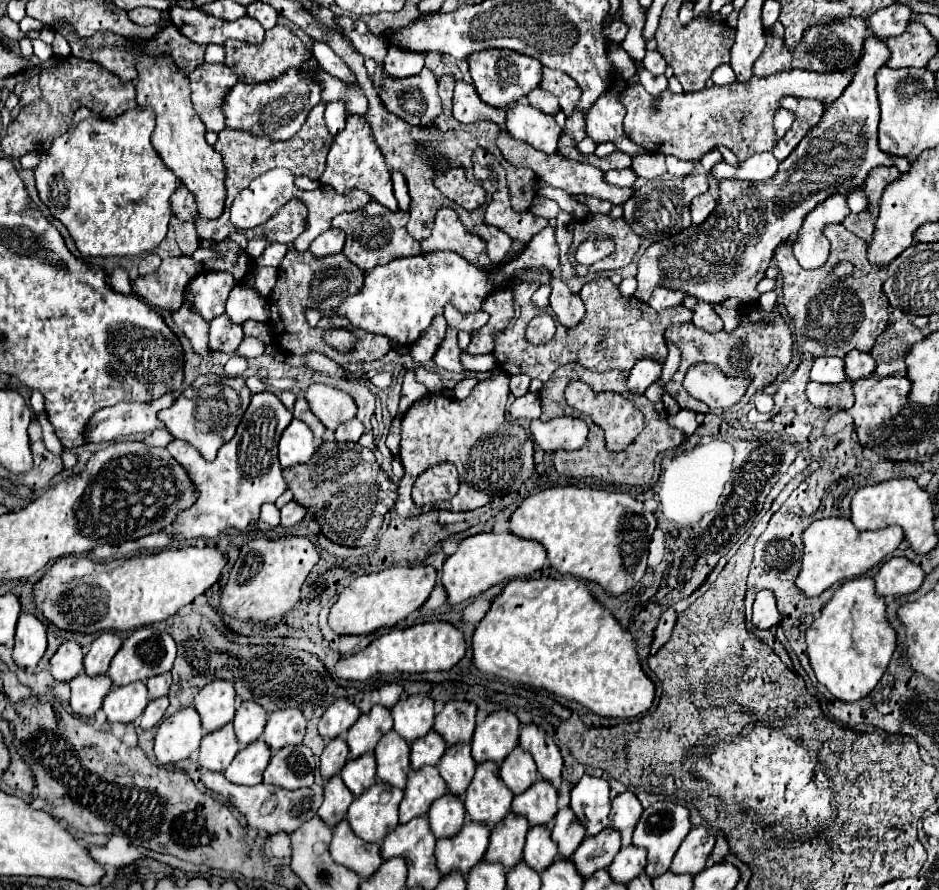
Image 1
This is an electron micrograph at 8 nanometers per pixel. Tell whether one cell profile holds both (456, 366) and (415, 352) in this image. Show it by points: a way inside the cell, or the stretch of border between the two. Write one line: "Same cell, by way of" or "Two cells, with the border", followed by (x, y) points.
Two cells, with the border (432, 364), (432, 358), (434, 357), (436, 350), (438, 350), (438, 346), (440, 346), (442, 340), (444, 340), (447, 327)

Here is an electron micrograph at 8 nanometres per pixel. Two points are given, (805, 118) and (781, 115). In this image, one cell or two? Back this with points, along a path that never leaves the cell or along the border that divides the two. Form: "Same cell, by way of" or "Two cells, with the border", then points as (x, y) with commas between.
Two cells, with the border (779, 107), (792, 111), (795, 114), (792, 127), (783, 138), (779, 139)

